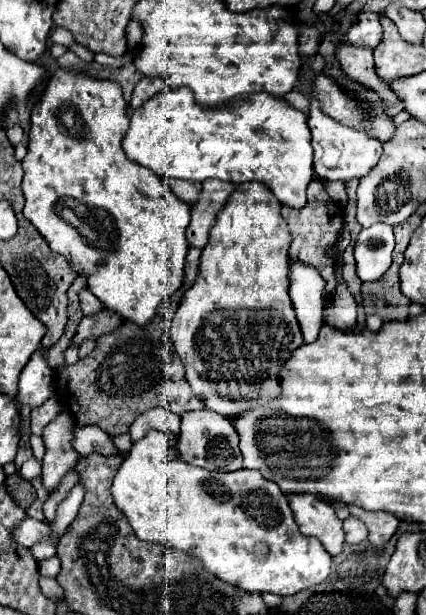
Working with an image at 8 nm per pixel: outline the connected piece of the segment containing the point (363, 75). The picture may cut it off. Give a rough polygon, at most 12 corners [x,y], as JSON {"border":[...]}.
{"border":[[341,44],[337,56],[349,78],[379,92],[387,106],[397,102],[373,68],[373,50]]}

